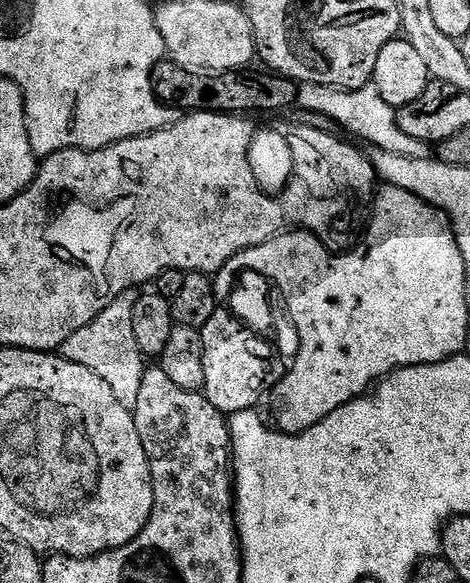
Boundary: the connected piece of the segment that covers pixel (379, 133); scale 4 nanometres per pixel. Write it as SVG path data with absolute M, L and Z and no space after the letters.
M303 84L299 87L298 101L300 108L303 107L314 114L330 118L354 135L368 140L367 143L370 146L377 146L388 152L416 159L431 157L431 145L404 134L400 130L397 111L388 106L372 86L348 92L337 88L322 87L319 84Z

